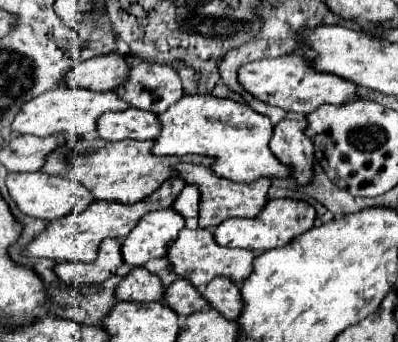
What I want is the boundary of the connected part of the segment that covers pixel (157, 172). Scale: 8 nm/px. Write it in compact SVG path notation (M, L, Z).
M89 133L75 141L73 151L69 149L69 167L65 169L65 145L53 151L45 167L41 171L45 173L61 173L71 179L79 181L85 187L91 189L97 201L119 201L119 203L135 203L141 201L141 197L149 197L159 185L175 177L175 157L157 157L151 153L153 141L137 141L137 139L123 139L123 141L103 141L97 137L97 133Z

